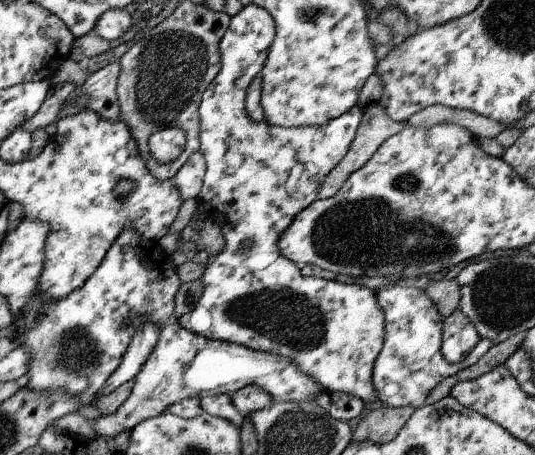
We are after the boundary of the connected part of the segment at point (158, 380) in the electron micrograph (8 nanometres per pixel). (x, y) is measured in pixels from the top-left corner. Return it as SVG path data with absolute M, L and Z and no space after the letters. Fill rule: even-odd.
M175 320L163 327L160 341L133 382L130 397L113 414L94 419L93 428L98 436L114 438L122 432L129 433L148 418L159 416L170 406L188 398L232 395L243 387L258 386L273 397L273 403L318 403L315 399L323 388L290 358L256 351L242 344L211 340L188 331Z

